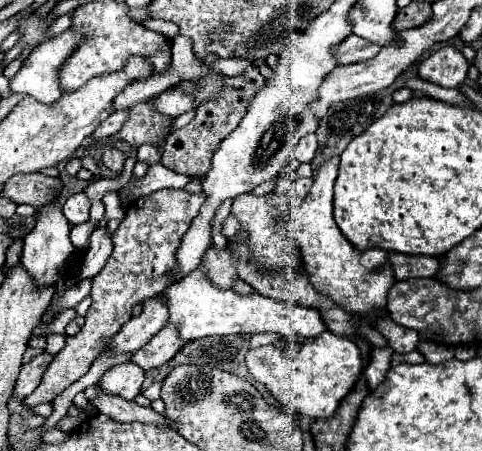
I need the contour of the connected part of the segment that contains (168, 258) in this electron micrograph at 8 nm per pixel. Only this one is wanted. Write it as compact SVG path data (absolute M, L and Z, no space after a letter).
M160 189L136 199L126 209L124 221L112 235L114 251L102 271L92 277L92 305L86 313L84 327L78 335L66 337L66 345L48 365L42 377L42 385L38 385L38 389L28 399L24 399L26 407L50 403L68 385L78 381L90 369L90 361L94 361L94 353L102 349L102 341L106 341L106 337L112 337L126 321L130 321L132 305L144 303L146 299L162 293L162 289L166 289L168 285L176 283L176 251L182 243L182 235L186 233L186 229L190 229L204 203L204 193L188 193L186 189Z

